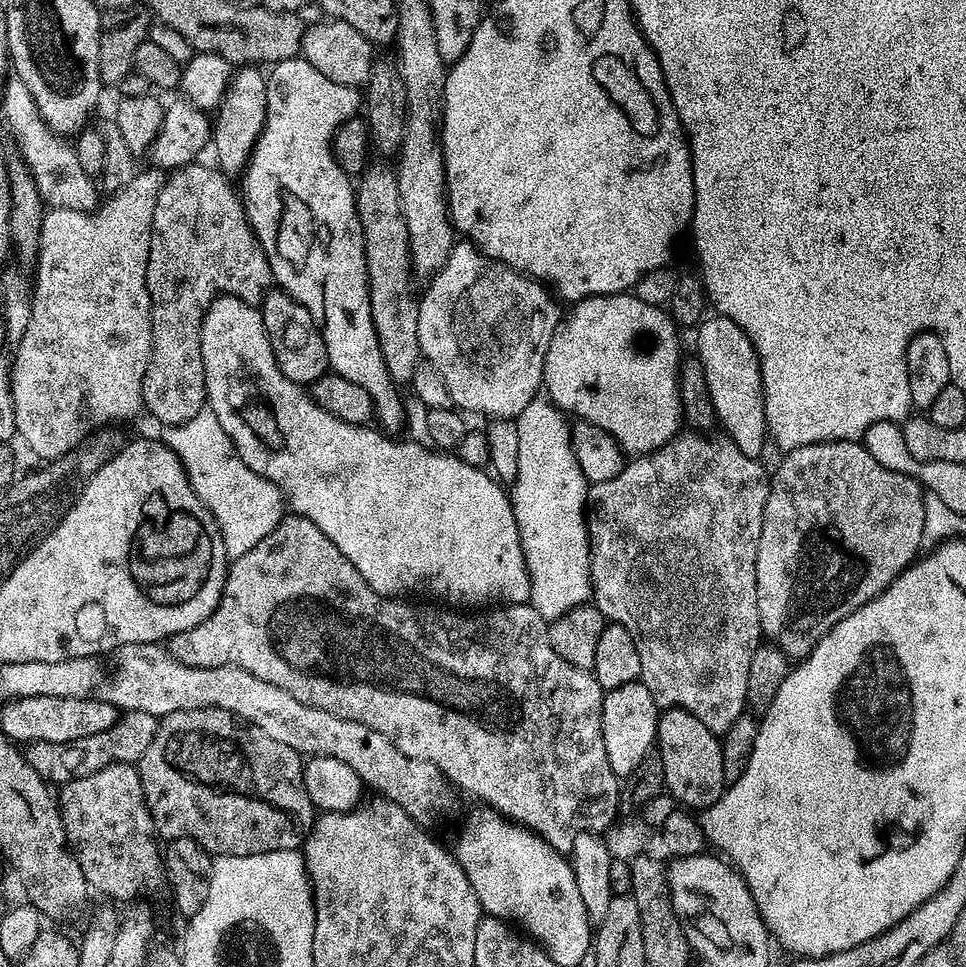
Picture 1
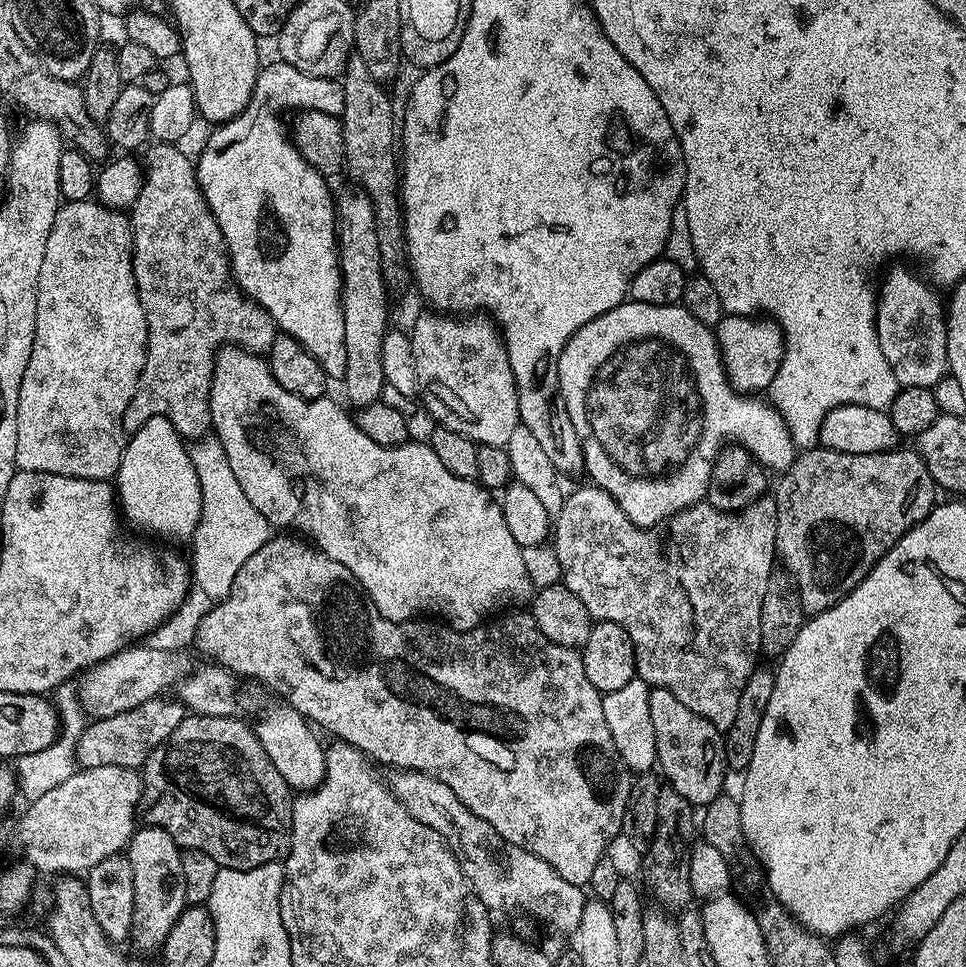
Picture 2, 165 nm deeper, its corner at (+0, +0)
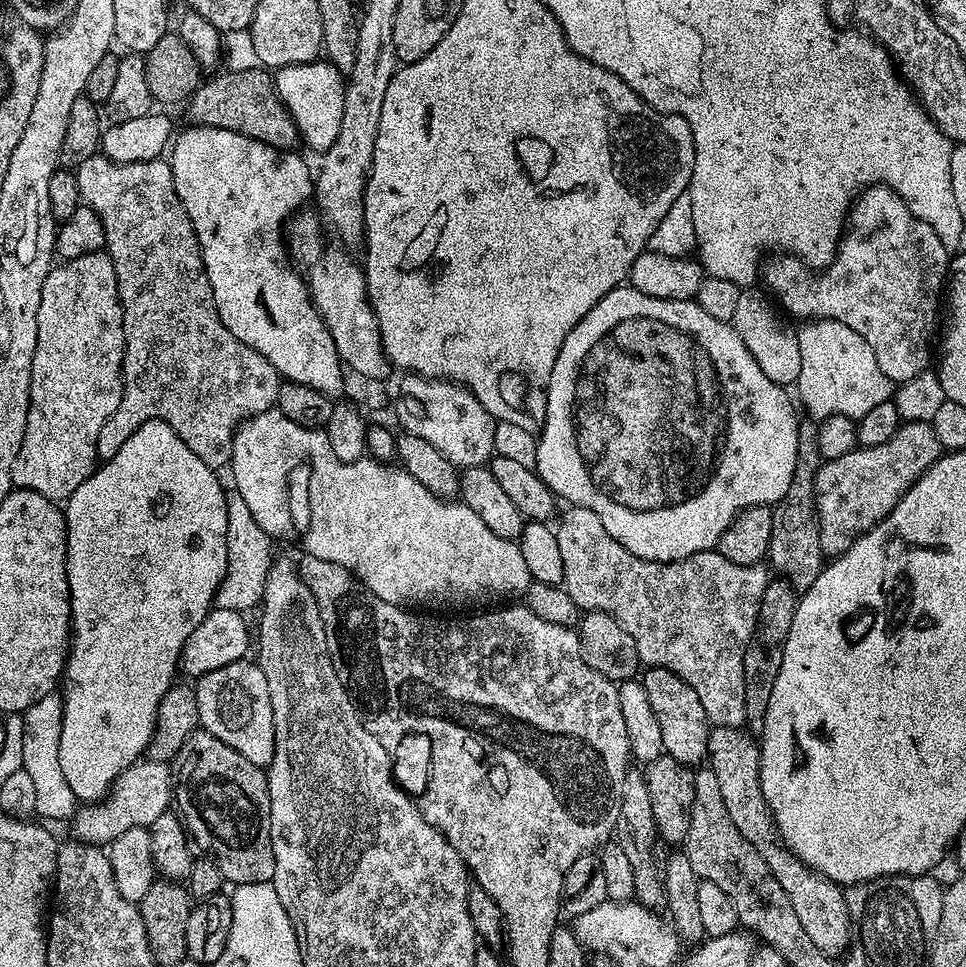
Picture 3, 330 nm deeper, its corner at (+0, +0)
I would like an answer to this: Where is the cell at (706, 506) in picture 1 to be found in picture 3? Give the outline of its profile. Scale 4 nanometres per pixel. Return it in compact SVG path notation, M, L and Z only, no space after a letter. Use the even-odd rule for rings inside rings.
M575 506L555 525L558 551L562 554L564 583L570 598L582 610L610 614L634 638L641 665L648 668L674 670L682 682L690 682L694 694L702 701L709 725L718 728L744 728L746 718L746 682L744 681L744 655L754 634L758 606L770 579L763 563L739 564L730 562L719 550L690 554L688 558L669 564L659 564L638 558L626 550L598 522L594 510Z

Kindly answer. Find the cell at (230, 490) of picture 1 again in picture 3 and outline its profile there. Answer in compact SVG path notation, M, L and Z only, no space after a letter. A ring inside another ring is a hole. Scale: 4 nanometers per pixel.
M234 490L229 491L226 502L228 565L220 588L216 591L215 607L248 614L252 607L255 609L263 601L266 578L274 559L272 544L274 544L273 537L268 536L266 530L262 530L262 526L258 526L258 522L254 522L254 514L250 514L250 509L246 507L242 494L238 494Z

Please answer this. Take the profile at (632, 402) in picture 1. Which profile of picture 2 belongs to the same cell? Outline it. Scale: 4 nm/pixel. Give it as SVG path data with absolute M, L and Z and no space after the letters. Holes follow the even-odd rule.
M625 302L618 305L614 310L586 322L586 326L577 330L566 342L556 365L560 379L560 397L564 399L570 422L574 422L574 430L580 439L586 476L592 479L589 481L595 487L606 490L606 494L610 494L610 498L614 498L614 502L624 511L626 518L630 518L630 522L634 522L639 528L654 528L676 512L689 508L691 504L701 503L707 497L708 486L712 482L712 467L716 464L716 457L720 455L725 443L723 440L727 436L732 439L729 441L743 446L756 459L757 464L768 470L773 468L776 474L783 473L785 468L789 468L796 461L798 449L790 438L790 430L782 414L778 414L778 410L773 408L767 399L757 398L752 394L741 394L732 388L727 374L724 373L723 358L716 343L715 331L709 325L698 322L698 318L694 318L694 314L690 314L679 303L646 305Z

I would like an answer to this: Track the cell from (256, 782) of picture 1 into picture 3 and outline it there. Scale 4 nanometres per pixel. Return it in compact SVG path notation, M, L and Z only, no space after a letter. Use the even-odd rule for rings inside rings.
M197 730L174 761L174 804L191 843L218 866L229 885L272 881L276 859L272 853L270 790L265 769L246 762L238 750L226 746L214 734Z

